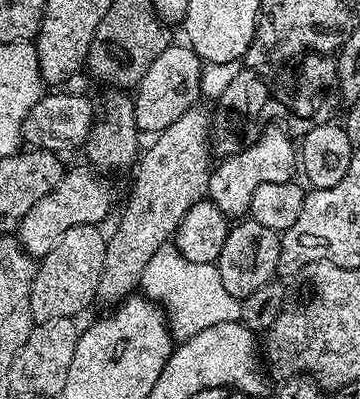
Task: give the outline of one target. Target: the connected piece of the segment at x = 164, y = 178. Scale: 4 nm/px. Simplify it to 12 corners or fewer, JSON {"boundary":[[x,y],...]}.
{"boundary":[[193,107],[142,150],[98,300],[126,301],[213,168]]}

